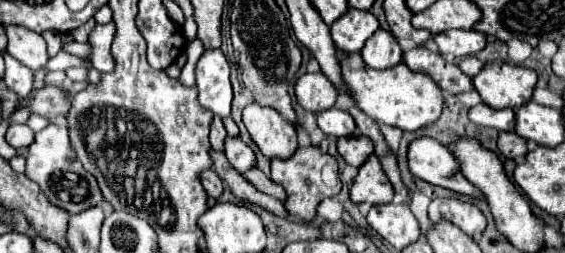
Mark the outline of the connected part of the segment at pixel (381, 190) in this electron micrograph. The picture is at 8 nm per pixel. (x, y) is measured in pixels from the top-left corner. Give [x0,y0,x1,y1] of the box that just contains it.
[350,155,394,205]

